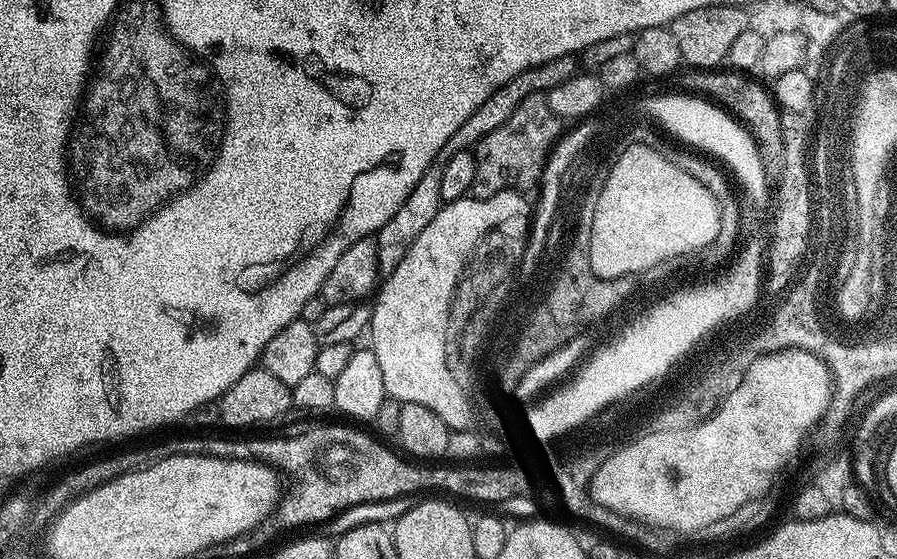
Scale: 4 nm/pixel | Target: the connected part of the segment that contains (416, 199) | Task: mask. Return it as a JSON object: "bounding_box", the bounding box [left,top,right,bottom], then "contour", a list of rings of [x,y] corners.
{"bounding_box":[374,55,577,266],"contour":[[[575,55],[563,56],[518,74],[510,82],[506,82],[506,86],[502,86],[497,92],[490,94],[490,98],[486,98],[486,102],[482,102],[482,106],[478,106],[478,110],[474,110],[474,114],[470,114],[470,118],[466,118],[466,122],[462,122],[462,126],[458,126],[458,130],[454,130],[454,134],[450,134],[446,146],[442,146],[442,150],[438,150],[436,163],[420,179],[420,184],[414,186],[414,190],[408,195],[406,202],[402,202],[402,206],[394,214],[394,218],[390,218],[390,222],[386,222],[381,226],[380,231],[375,233],[374,239],[381,265],[395,266],[398,262],[402,262],[405,250],[414,242],[414,238],[418,238],[418,234],[422,234],[422,230],[426,230],[426,226],[430,226],[434,214],[438,214],[438,210],[445,203],[442,198],[442,170],[446,166],[446,162],[450,162],[450,158],[454,158],[454,154],[462,154],[475,149],[480,140],[486,138],[486,134],[494,134],[494,130],[498,130],[498,126],[502,126],[502,122],[506,122],[506,118],[510,118],[510,114],[514,114],[514,110],[518,110],[518,106],[522,102],[526,102],[526,98],[548,93],[551,88],[566,82],[575,75],[577,70],[577,57]]]}

